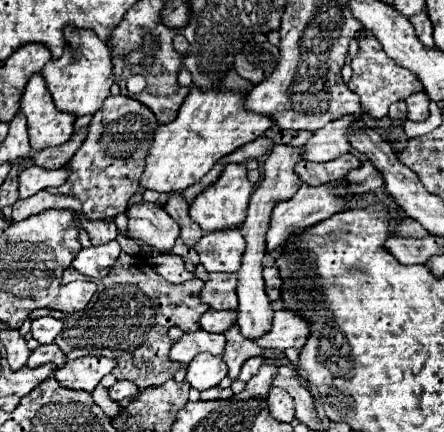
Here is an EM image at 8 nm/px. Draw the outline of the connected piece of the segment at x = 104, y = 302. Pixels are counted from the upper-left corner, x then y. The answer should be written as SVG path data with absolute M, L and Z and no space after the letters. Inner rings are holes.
M122 252L122 256L112 266L112 272L98 282L98 290L92 302L82 312L64 314L56 310L44 310L44 316L54 316L64 322L62 332L56 336L54 344L68 356L68 360L82 358L86 354L114 358L118 362L118 368L124 370L124 380L134 382L138 390L146 390L152 386L162 386L180 368L178 362L172 362L168 358L168 352L172 348L168 330L172 326L178 326L182 330L200 328L198 320L204 310L210 308L200 300L202 286L204 282L200 282L198 278L182 284L170 284L160 274L156 274L142 256L128 256ZM132 274L150 276L134 278Z

